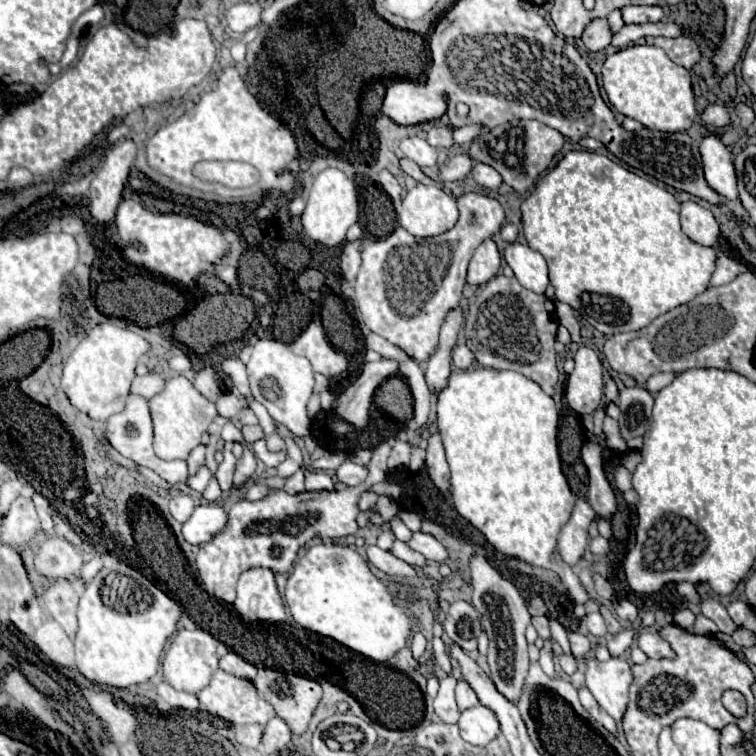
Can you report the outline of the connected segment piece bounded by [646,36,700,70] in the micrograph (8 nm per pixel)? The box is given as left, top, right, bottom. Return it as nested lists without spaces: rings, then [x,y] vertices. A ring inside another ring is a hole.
[[[648,36],[646,42],[650,46],[662,48],[676,64],[680,64],[688,70],[700,60],[700,50],[698,50],[696,42],[688,36],[680,36],[680,38],[662,38],[662,36],[652,38],[652,36]]]

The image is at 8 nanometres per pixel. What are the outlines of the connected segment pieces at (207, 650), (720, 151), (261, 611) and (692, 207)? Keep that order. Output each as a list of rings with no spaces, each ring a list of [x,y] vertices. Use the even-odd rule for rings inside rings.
[[[180,628],[168,648],[168,652],[164,654],[162,660],[162,670],[164,670],[164,680],[174,688],[174,690],[182,690],[182,692],[200,692],[204,686],[208,686],[210,678],[214,672],[218,672],[218,657],[221,658],[228,652],[225,650],[217,650],[216,656],[216,638],[200,628],[196,630],[186,630]]]
[[[704,138],[700,142],[704,178],[708,186],[726,200],[736,200],[736,172],[730,150],[718,138]]]
[[[252,568],[244,572],[238,580],[236,592],[238,596],[234,600],[234,608],[240,614],[242,622],[286,622],[286,608],[278,594],[272,570]]]
[[[684,202],[680,218],[682,218],[682,230],[692,242],[696,242],[700,246],[708,246],[708,248],[716,246],[720,228],[710,210],[706,210],[694,202]]]

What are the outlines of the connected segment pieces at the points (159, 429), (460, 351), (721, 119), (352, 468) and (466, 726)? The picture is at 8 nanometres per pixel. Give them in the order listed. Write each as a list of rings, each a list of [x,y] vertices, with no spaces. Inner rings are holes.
[[[172,376],[166,380],[162,392],[148,400],[150,416],[154,424],[154,452],[164,460],[186,460],[190,450],[200,444],[202,434],[206,432],[208,424],[216,416],[216,406],[204,398],[194,384],[184,376]]]
[[[458,344],[452,352],[452,362],[458,370],[468,370],[474,366],[474,354],[470,352],[470,348],[466,344]]]
[[[708,104],[708,106],[704,108],[704,112],[702,112],[700,118],[702,118],[702,124],[704,124],[704,126],[714,128],[714,130],[724,128],[724,126],[730,126],[730,114],[728,114],[728,110],[726,110],[724,106],[720,106],[720,104]]]
[[[346,460],[346,462],[342,462],[342,464],[338,466],[336,478],[338,478],[340,482],[348,484],[348,486],[356,486],[356,484],[360,484],[360,482],[366,478],[366,470],[364,470],[362,466],[354,464],[352,460]]]
[[[480,704],[460,714],[458,726],[460,726],[460,736],[476,746],[486,746],[500,734],[500,724],[496,714],[492,714],[492,710]]]

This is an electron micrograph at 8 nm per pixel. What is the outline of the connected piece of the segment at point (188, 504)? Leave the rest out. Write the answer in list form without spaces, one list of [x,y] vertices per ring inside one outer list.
[[[178,494],[174,498],[170,498],[170,514],[178,520],[178,522],[186,522],[194,510],[194,500],[188,494]]]

